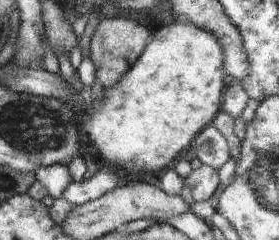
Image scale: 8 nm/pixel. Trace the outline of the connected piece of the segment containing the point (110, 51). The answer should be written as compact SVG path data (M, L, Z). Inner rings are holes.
M111 17L103 19L97 25L95 34L91 37L91 56L90 59L95 66L97 80L105 90L111 90L125 72L128 71L141 56L141 53L148 46L151 38L151 30L147 23L142 23L134 17L125 19L125 17Z

